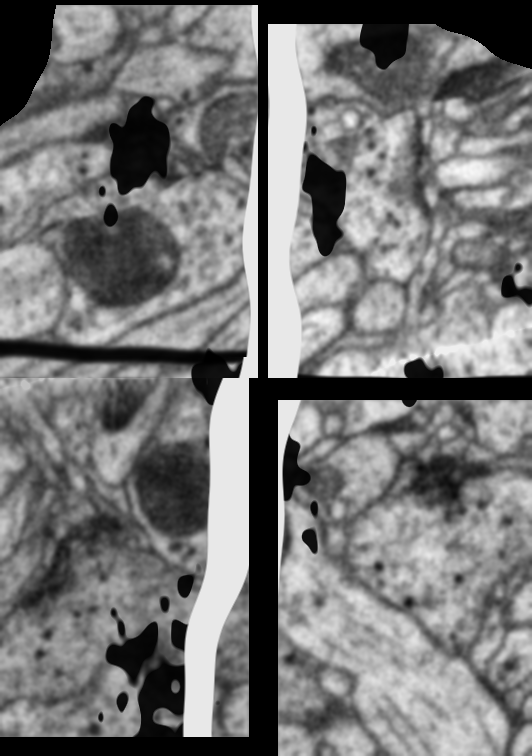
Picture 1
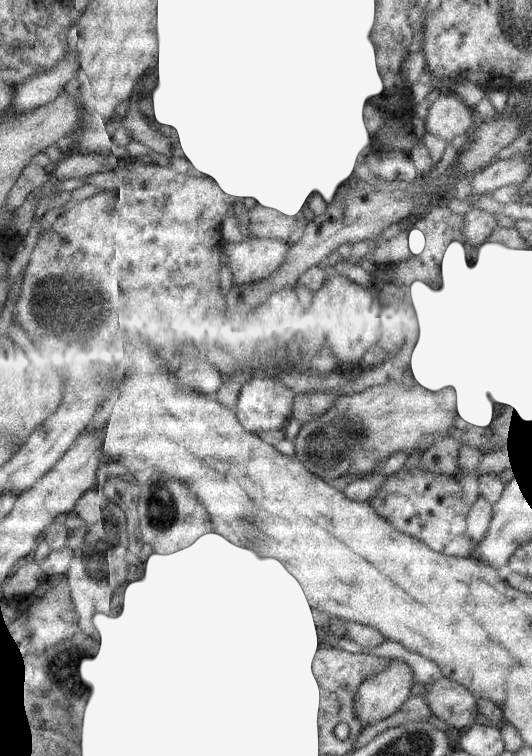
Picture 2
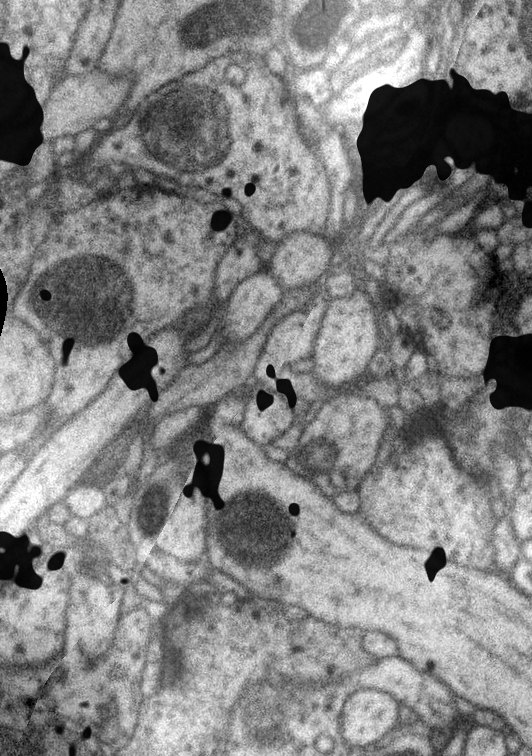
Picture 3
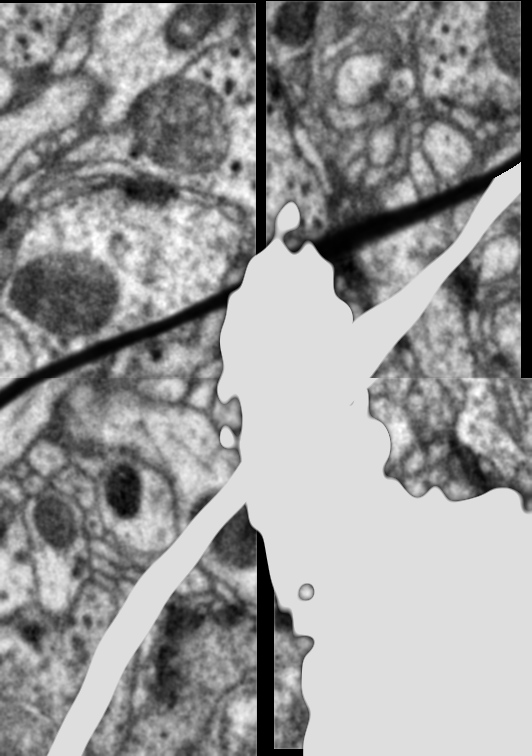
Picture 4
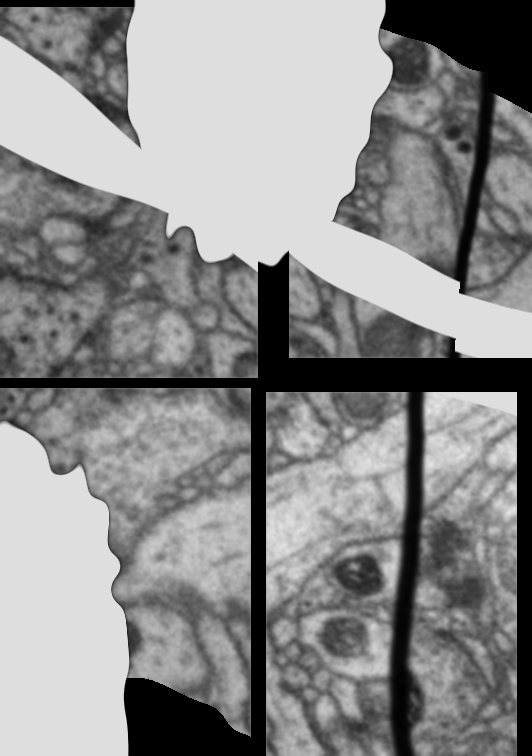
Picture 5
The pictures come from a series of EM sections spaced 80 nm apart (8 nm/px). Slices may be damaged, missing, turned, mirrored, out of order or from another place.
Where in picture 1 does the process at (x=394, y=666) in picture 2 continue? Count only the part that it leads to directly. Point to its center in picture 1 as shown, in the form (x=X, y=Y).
(x=283, y=751)

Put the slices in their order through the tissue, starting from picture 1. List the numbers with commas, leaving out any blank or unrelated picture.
1, 3, 4, 2, 5

